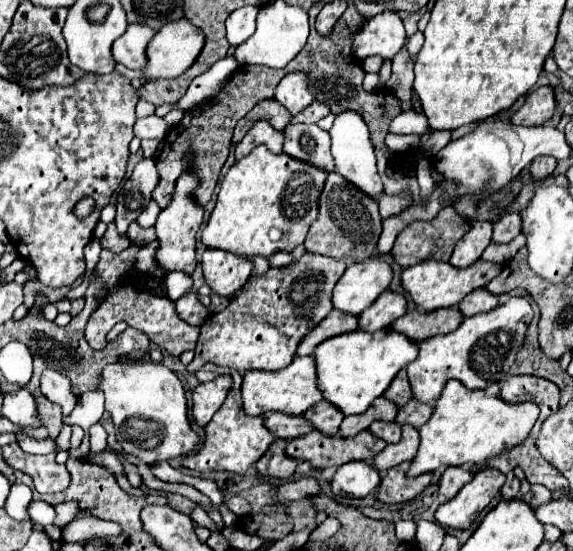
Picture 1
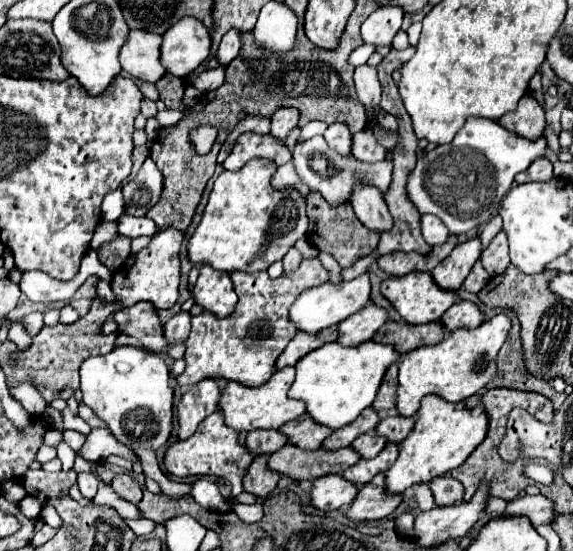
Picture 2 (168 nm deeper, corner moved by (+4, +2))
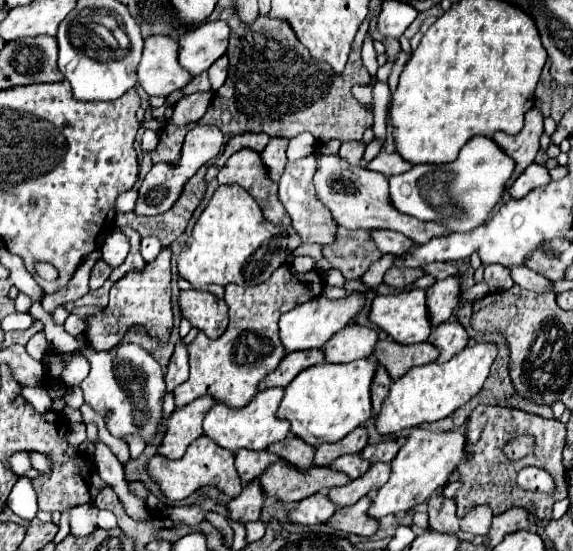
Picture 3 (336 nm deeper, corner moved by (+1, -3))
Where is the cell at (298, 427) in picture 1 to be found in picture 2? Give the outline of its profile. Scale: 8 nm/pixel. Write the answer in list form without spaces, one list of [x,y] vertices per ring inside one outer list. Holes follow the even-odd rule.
[[[253,429],[247,433],[245,445],[255,453],[275,453],[285,445],[285,437],[281,437],[279,429]]]

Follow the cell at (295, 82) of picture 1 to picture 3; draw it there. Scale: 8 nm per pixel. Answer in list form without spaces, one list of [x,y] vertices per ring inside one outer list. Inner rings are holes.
[[[272,138],[268,142],[268,146],[264,148],[264,152],[260,154],[262,156],[262,162],[268,170],[268,178],[272,178],[272,182],[278,182],[282,172],[284,172],[284,166],[288,162],[286,157],[286,146],[288,146],[288,140],[286,138]]]

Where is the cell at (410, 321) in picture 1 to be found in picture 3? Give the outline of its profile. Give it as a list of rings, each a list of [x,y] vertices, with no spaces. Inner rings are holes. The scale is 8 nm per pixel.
[[[380,340],[374,348],[374,356],[378,364],[382,364],[388,370],[388,376],[392,380],[398,380],[410,368],[434,362],[438,358],[438,348],[428,342],[404,346],[396,344],[394,340]]]

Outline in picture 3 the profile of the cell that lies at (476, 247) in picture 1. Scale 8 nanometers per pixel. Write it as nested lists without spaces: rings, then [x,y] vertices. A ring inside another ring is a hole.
[[[450,276],[446,280],[438,280],[434,286],[428,288],[426,306],[428,306],[428,318],[432,322],[432,328],[452,318],[452,312],[458,306],[460,284],[462,284],[460,276]]]

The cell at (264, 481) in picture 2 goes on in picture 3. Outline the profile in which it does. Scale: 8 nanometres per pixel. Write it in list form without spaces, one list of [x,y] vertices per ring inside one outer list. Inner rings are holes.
[[[258,480],[250,482],[248,486],[244,486],[244,490],[238,498],[234,498],[226,504],[226,512],[228,512],[226,518],[242,522],[242,524],[254,522],[260,518],[262,500],[264,500],[264,492],[262,492]]]

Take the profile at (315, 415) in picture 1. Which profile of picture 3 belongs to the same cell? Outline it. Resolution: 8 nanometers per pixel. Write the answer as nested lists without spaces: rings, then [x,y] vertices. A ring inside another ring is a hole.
[[[288,434],[282,442],[276,442],[272,446],[266,448],[268,452],[280,456],[282,460],[286,460],[290,466],[298,468],[298,470],[308,470],[312,466],[312,458],[314,458],[314,448],[304,444],[300,438],[296,438],[294,434]]]

